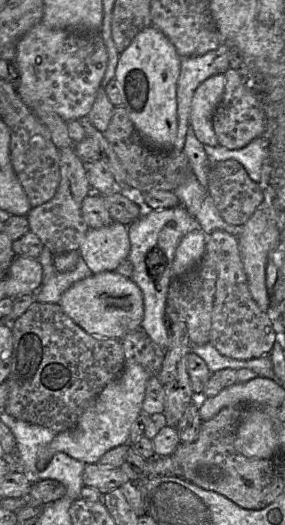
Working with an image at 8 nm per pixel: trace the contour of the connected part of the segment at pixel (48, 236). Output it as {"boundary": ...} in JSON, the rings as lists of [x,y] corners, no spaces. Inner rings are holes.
{"boundary":[[[73,147],[60,149],[61,180],[54,197],[48,202],[32,207],[26,215],[30,231],[36,234],[53,255],[79,250],[90,229],[82,216],[82,202],[92,191],[87,176],[87,166],[76,155]]]}

